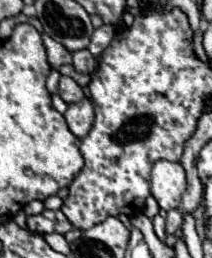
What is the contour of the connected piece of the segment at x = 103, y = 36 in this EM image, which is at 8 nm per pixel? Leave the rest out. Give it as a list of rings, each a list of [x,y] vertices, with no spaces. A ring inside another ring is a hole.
[[[102,25],[100,29],[94,31],[94,37],[88,45],[88,51],[96,57],[96,61],[102,55],[102,49],[106,49],[106,45],[110,45],[114,33],[116,33],[116,25]]]

